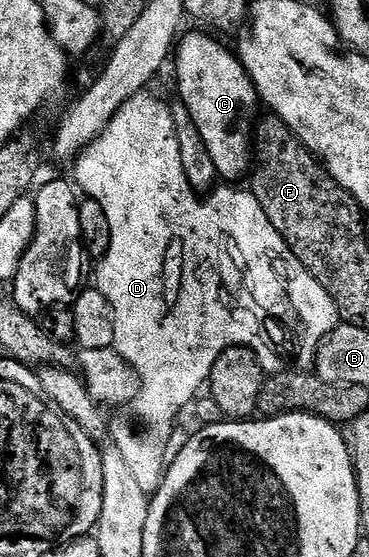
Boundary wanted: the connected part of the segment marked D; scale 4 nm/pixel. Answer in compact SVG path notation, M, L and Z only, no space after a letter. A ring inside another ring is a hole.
M150 94L133 95L114 114L107 127L73 160L74 175L72 174L72 179L80 188L81 194L95 199L100 205L100 209L104 209L104 213L108 217L110 244L106 250L106 256L97 264L98 283L96 283L96 290L104 293L108 305L112 305L114 350L118 351L124 361L134 367L136 373L142 379L142 388L139 395L132 402L132 409L138 414L139 421L146 426L146 432L143 435L122 435L119 439L116 439L116 445L120 449L124 461L128 461L128 469L132 469L132 477L136 477L140 489L144 489L144 493L152 497L158 492L162 484L164 464L168 459L166 442L170 439L170 426L173 425L174 418L181 413L182 407L184 409L189 408L194 400L199 397L203 388L207 386L212 373L212 365L216 365L216 357L220 357L222 350L226 347L234 347L238 341L244 341L244 333L240 333L240 330L242 330L240 299L236 299L236 293L240 293L240 287L244 283L244 275L256 275L256 267L266 267L266 265L270 265L270 261L274 263L278 251L286 251L289 246L286 245L284 237L280 237L280 233L272 225L272 221L268 221L268 213L264 213L264 209L258 198L255 197L253 190L241 191L238 188L241 186L238 185L218 185L205 197L199 192L191 190L188 179L184 175L184 167L180 165L180 145L176 141L176 125L172 121L170 108L165 102L162 104L156 96ZM226 275L228 277L234 275L232 285L228 287L230 293L234 293L234 295L224 295L224 277Z

